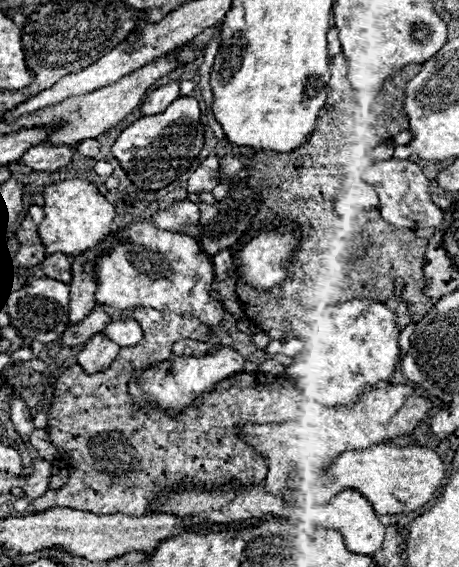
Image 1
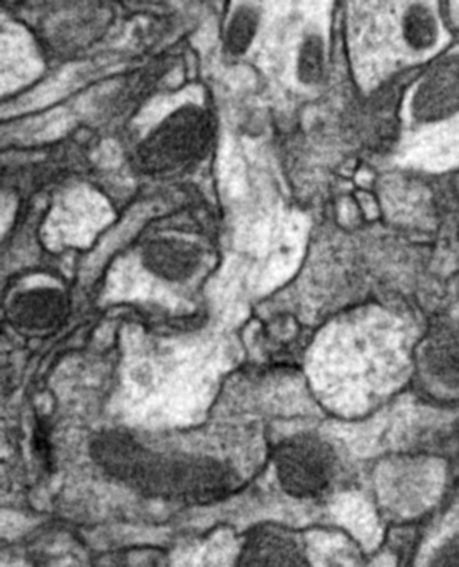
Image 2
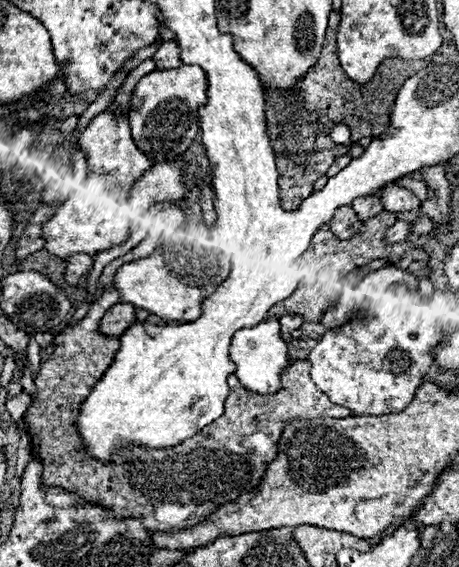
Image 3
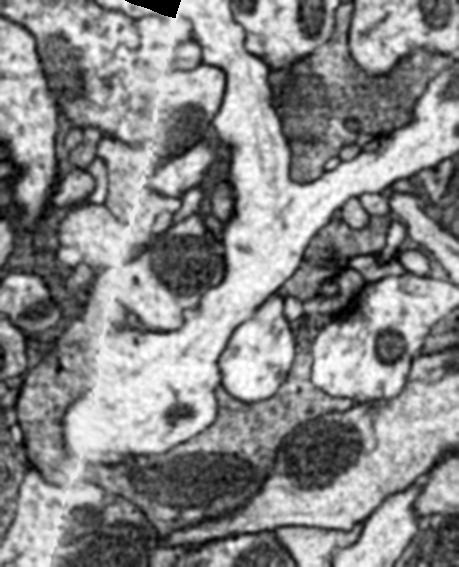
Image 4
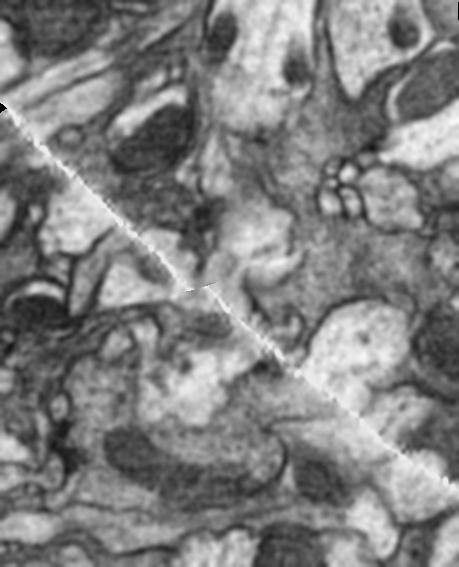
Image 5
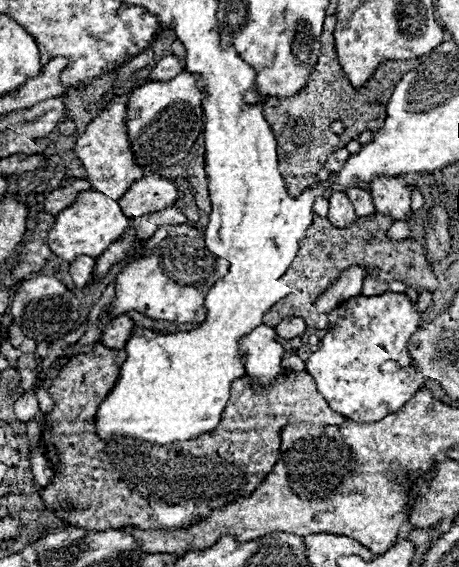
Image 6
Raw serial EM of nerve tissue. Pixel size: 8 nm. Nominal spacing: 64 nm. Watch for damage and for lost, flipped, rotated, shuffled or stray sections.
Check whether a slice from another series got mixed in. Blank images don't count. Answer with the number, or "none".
none

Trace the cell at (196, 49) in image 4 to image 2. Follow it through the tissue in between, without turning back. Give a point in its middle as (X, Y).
(174, 79)

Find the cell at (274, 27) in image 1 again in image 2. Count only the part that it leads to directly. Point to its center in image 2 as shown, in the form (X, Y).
(280, 16)

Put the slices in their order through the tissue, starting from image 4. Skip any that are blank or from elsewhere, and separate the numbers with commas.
4, 3, 6, 2, 5, 1

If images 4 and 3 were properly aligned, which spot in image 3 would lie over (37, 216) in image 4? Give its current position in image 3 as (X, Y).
(28, 211)

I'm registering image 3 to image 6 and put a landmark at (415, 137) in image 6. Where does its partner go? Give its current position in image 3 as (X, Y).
(420, 136)

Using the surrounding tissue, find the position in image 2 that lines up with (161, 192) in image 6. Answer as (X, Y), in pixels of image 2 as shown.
(171, 197)

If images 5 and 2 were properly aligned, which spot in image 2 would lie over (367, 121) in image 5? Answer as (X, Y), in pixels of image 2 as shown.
(383, 123)

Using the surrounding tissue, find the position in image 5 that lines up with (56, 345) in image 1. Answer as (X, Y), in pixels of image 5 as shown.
(73, 340)

